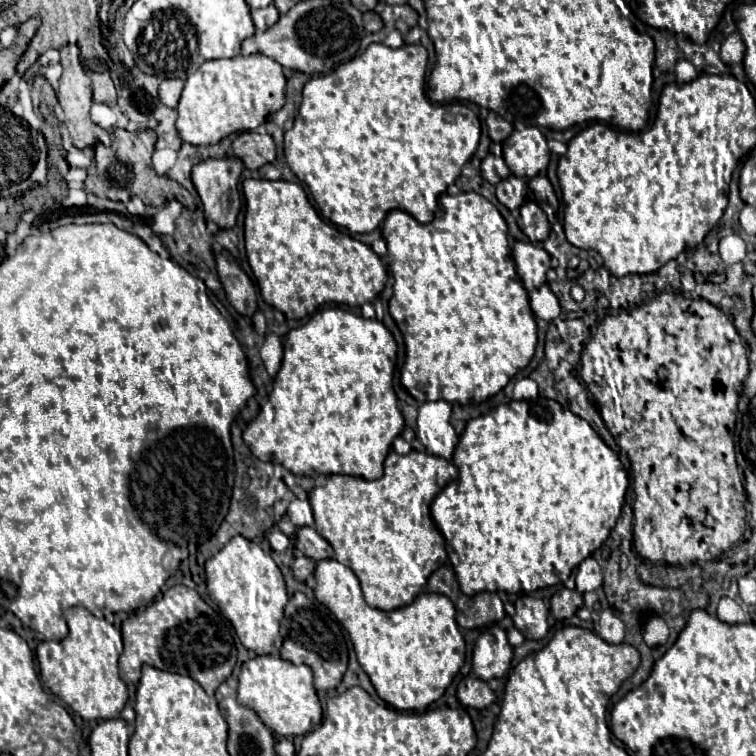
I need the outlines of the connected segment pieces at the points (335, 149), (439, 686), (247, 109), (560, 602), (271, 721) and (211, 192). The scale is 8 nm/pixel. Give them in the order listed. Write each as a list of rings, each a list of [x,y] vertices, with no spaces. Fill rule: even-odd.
[[[371,44],[361,56],[337,66],[331,74],[321,74],[321,76],[313,76],[305,88],[303,88],[303,104],[295,116],[295,124],[291,130],[285,132],[285,160],[291,168],[291,172],[307,184],[307,188],[313,194],[313,200],[317,202],[321,214],[337,224],[347,228],[349,232],[371,232],[375,230],[385,214],[389,210],[403,210],[407,214],[411,214],[417,222],[431,222],[434,218],[439,195],[445,192],[445,188],[455,182],[461,174],[463,164],[475,154],[477,146],[479,146],[479,118],[475,116],[473,110],[469,110],[465,104],[459,102],[451,102],[451,104],[431,104],[425,98],[425,81],[428,63],[428,52],[421,44],[405,44],[401,48],[389,48],[385,44]]]
[[[319,560],[315,568],[315,598],[327,606],[335,615],[337,621],[349,632],[349,638],[355,646],[357,660],[361,668],[371,678],[379,698],[383,698],[387,704],[391,704],[397,710],[425,710],[431,702],[439,700],[445,692],[445,688],[451,684],[453,676],[459,672],[465,660],[465,640],[457,628],[455,622],[455,606],[453,602],[443,594],[423,592],[419,594],[411,604],[385,612],[367,606],[363,600],[363,592],[359,586],[357,576],[351,568],[337,560]]]
[[[235,56],[229,60],[207,60],[187,76],[177,106],[177,132],[193,146],[217,144],[231,132],[255,130],[267,116],[285,104],[285,76],[281,64],[263,56]]]
[[[559,590],[551,598],[551,614],[555,620],[571,618],[583,606],[583,596],[577,590]]]
[[[255,656],[241,666],[239,704],[251,708],[263,724],[281,736],[299,736],[315,730],[321,724],[321,704],[313,688],[313,672],[305,664],[295,666],[277,656]]]
[[[223,156],[223,158],[207,158],[199,164],[193,166],[191,170],[191,178],[195,184],[195,190],[205,206],[205,218],[213,220],[219,228],[233,228],[239,208],[241,208],[241,200],[239,200],[239,176],[243,172],[243,162],[239,158],[231,158],[231,156]]]

